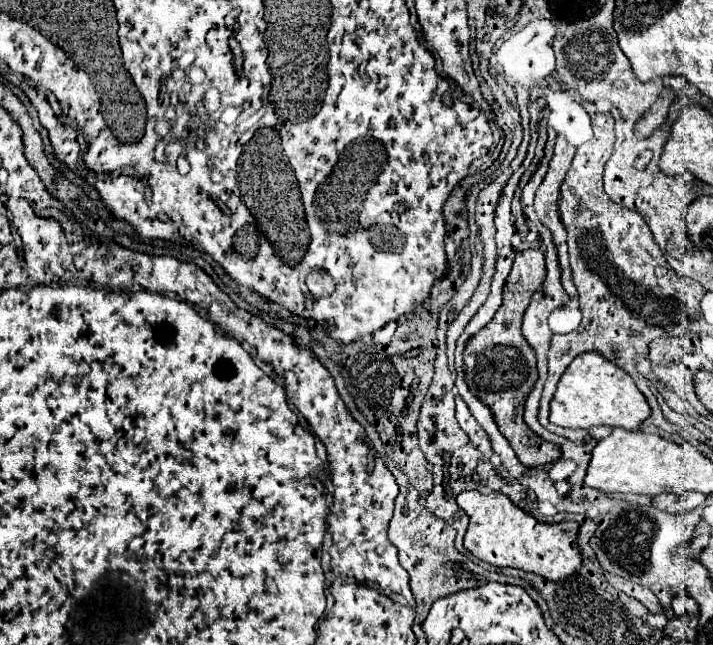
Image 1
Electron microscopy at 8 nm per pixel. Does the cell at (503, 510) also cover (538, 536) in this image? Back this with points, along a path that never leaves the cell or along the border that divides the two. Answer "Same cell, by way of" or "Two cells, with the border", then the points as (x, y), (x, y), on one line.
Same cell, by way of (512, 534)

